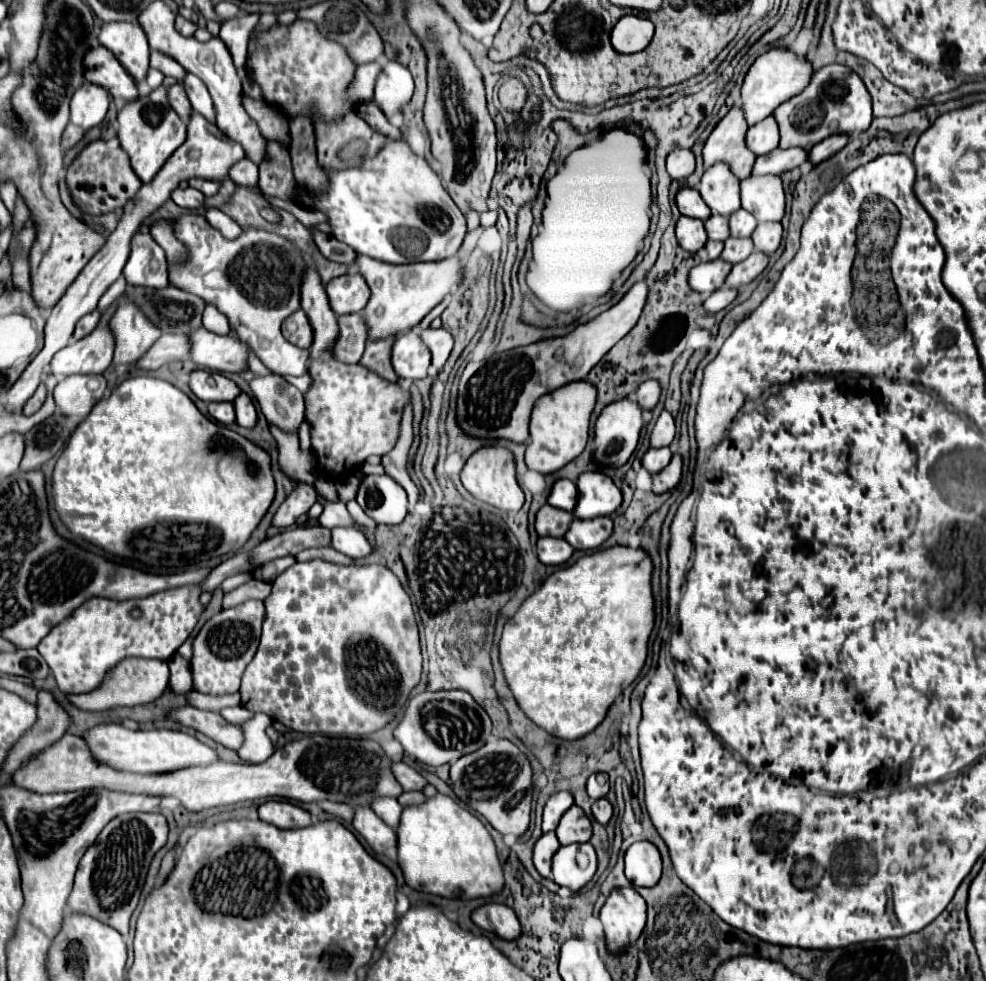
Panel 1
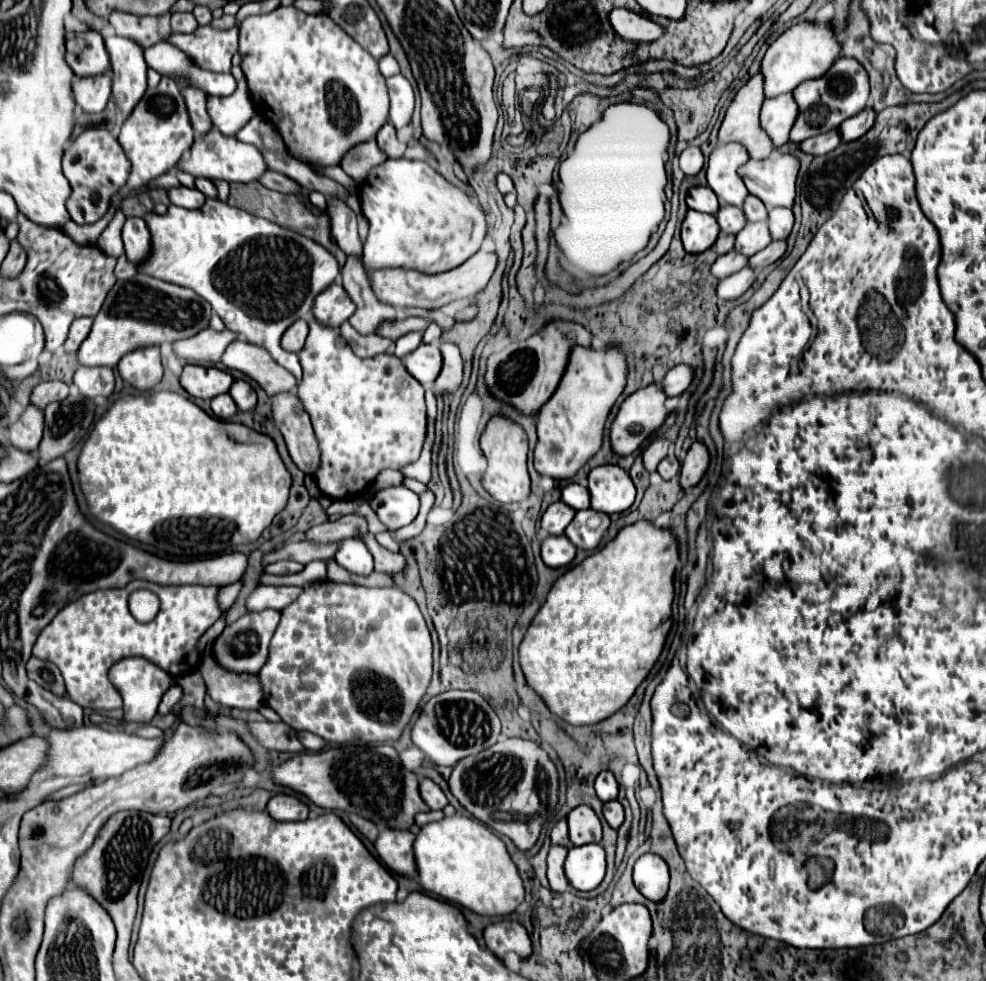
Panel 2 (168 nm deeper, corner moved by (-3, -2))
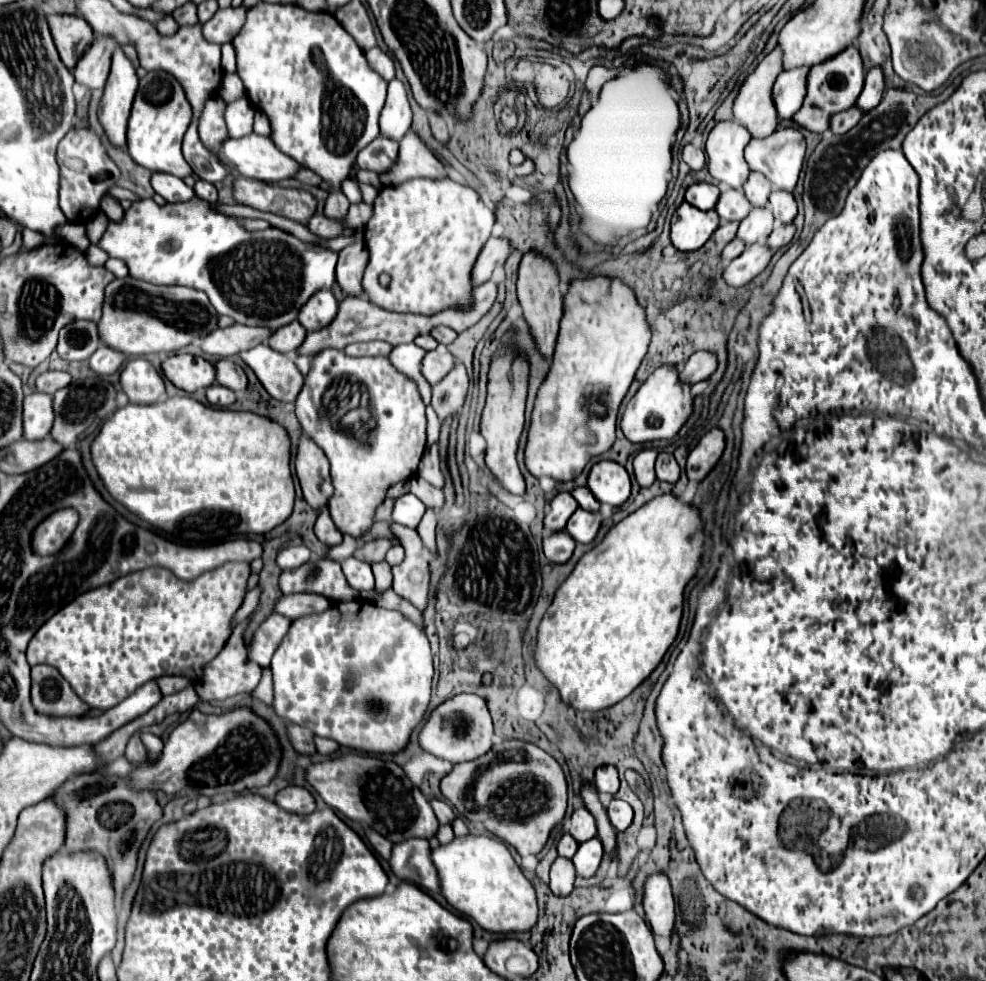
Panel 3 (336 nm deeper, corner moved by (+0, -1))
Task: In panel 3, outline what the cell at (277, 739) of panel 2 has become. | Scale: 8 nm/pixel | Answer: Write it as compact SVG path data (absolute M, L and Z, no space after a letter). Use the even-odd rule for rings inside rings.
M288 725L288 733L290 733L290 741L292 741L292 745L298 753L304 753L304 755L314 755L316 753L314 733L308 727Z

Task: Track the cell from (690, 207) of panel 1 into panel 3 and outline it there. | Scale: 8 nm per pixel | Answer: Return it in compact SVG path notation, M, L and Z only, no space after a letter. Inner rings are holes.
M694 183L686 189L686 201L698 207L700 211L710 211L718 201L718 187L710 183Z

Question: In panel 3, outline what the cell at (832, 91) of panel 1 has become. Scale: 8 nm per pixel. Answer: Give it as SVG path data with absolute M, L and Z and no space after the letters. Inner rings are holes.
M846 47L842 53L826 59L820 65L814 65L808 75L808 93L800 111L792 117L800 127L810 129L814 133L824 133L830 129L830 117L846 107L852 107L864 85L864 67L856 47Z

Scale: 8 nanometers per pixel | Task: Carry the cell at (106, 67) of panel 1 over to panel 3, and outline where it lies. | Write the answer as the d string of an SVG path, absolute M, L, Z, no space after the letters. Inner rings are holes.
M48 15L48 27L62 63L72 69L94 39L92 27L76 15Z

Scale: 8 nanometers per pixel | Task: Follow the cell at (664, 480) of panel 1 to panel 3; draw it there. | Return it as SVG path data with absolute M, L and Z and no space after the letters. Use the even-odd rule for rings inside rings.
M712 429L708 431L700 443L696 445L694 451L690 451L688 455L688 463L686 463L686 473L688 479L698 479L702 481L718 463L718 459L722 457L726 447L726 439L724 439L724 431L722 429Z

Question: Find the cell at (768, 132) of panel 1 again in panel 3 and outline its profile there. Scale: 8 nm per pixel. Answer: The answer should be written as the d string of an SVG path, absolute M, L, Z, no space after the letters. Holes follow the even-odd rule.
M794 67L786 69L778 75L774 83L774 103L778 107L780 119L790 119L804 101L806 95L806 77L808 77L810 67Z

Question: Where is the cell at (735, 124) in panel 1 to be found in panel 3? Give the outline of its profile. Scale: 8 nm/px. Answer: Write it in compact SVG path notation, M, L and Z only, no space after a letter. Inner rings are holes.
M776 47L760 61L760 65L754 69L754 73L748 75L748 79L744 81L740 93L734 101L734 121L742 123L752 133L752 137L754 135L766 137L778 127L778 113L776 113L776 105L772 101L772 85L780 71L782 71L782 49Z

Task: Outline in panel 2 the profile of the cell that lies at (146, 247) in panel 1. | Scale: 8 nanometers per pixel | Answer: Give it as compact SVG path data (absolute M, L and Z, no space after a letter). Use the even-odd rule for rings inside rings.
M127 218L123 226L123 244L127 260L141 266L151 256L151 234L143 218Z

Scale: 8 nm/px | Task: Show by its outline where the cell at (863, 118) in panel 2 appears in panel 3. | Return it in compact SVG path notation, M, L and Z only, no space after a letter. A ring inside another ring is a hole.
M872 67L866 75L866 83L864 89L858 97L858 107L862 107L862 111L870 111L878 105L878 101L882 99L884 93L884 75L882 75L882 67Z

